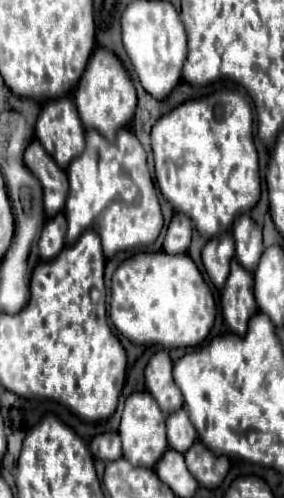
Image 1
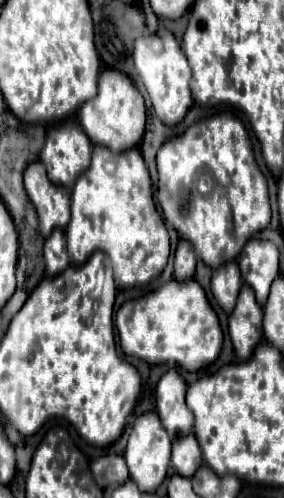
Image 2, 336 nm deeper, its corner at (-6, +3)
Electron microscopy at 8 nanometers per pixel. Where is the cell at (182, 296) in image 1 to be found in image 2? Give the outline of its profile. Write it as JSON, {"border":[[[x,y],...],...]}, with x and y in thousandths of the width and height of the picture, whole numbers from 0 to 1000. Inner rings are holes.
{"border":[[[599,562],[500,602],[430,610],[408,627],[408,663],[423,699],[444,715],[479,715],[521,731],[606,727],[606,735],[634,735],[662,747],[697,747],[739,735],[782,703],[782,659],[768,635],[690,562]]]}

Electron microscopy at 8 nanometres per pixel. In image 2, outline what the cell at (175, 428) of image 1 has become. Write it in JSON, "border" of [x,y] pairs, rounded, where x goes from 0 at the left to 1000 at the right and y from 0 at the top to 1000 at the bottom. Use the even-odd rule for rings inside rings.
{"border":[[[648,876],[620,880],[606,892],[606,940],[620,952],[648,952],[648,960],[676,960],[676,952],[711,936],[711,908],[690,880]]]}

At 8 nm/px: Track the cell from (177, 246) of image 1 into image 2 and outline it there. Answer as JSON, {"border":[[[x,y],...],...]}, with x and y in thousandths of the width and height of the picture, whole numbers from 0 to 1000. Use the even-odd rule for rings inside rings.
{"border":[[[634,482],[613,518],[613,558],[627,566],[648,566],[683,558],[683,546],[690,546],[690,506],[676,502],[676,490],[662,482]]]}

